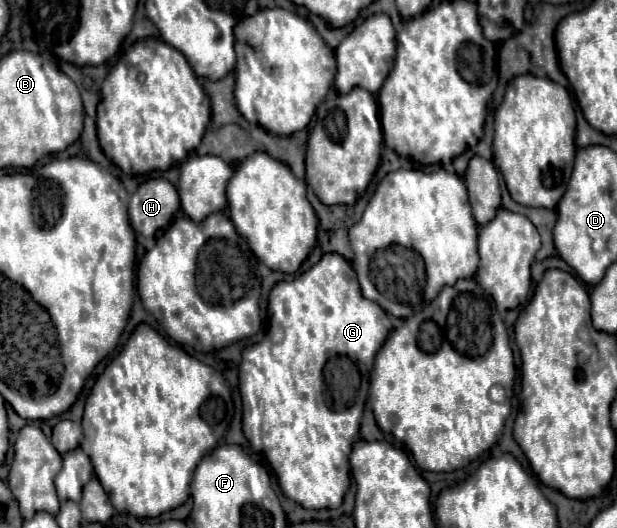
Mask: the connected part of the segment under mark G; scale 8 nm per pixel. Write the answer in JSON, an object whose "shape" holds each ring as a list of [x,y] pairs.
{"shape":[[[323,254],[323,258],[301,276],[279,282],[268,300],[269,325],[264,339],[245,348],[239,364],[239,390],[243,401],[242,428],[255,452],[263,452],[277,474],[279,486],[287,498],[303,508],[339,508],[349,488],[349,454],[359,434],[363,404],[347,410],[329,410],[323,400],[323,366],[329,356],[349,356],[363,376],[373,370],[377,350],[383,346],[391,320],[387,312],[373,300],[365,300],[355,270],[339,254]]]}

